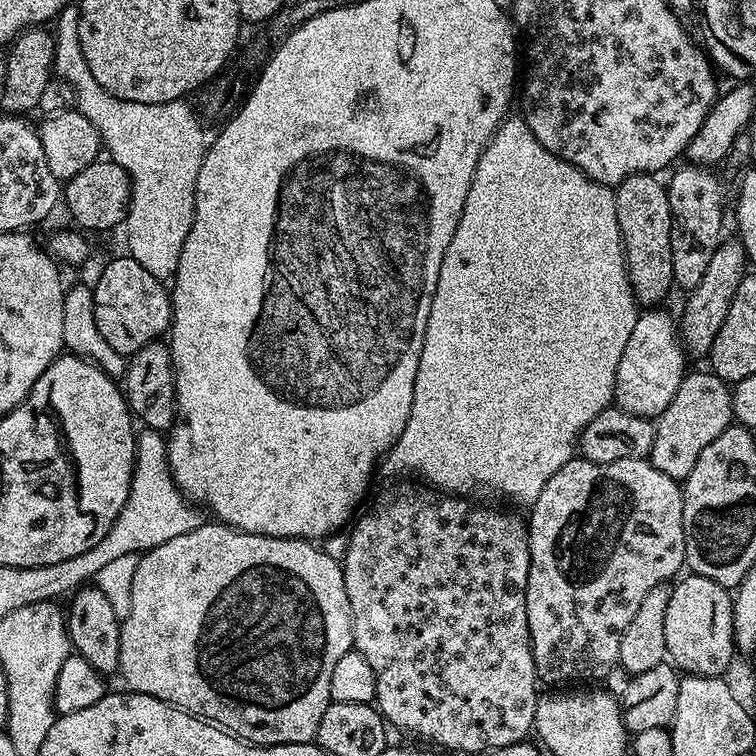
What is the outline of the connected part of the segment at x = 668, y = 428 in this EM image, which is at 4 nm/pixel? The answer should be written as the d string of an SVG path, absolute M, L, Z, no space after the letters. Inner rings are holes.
M711 370L689 371L670 406L666 406L662 415L655 417L656 433L650 453L652 465L677 482L687 480L690 470L694 470L694 462L698 462L698 454L702 454L702 450L722 434L722 430L729 428L733 420L729 381L718 378Z

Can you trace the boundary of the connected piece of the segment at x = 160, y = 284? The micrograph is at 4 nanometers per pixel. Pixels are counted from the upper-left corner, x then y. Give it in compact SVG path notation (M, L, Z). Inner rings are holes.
M121 254L112 260L100 272L96 284L92 288L92 320L98 322L98 334L106 338L106 342L118 354L131 358L142 346L159 341L160 336L172 327L172 298L165 281L154 278L150 270L138 266L138 262L130 255Z

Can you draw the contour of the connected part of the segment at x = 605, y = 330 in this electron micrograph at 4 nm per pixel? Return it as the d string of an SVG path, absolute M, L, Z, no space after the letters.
M512 114L500 121L486 150L482 150L478 158L478 166L470 182L470 194L466 194L466 206L462 206L462 218L442 258L442 270L438 270L438 286L430 302L430 318L426 318L424 345L418 374L414 378L410 418L386 457L386 464L394 471L413 472L424 479L421 481L425 485L445 494L467 497L472 494L468 492L493 492L516 504L531 506L535 504L538 494L542 494L542 486L546 486L546 482L550 482L550 478L554 478L566 462L574 459L580 433L603 408L613 403L620 352L626 350L626 341L634 330L638 315L636 295L632 293L624 261L624 243L618 230L615 197L615 191L609 185L590 179L580 168L550 154L550 150L534 138L523 115Z

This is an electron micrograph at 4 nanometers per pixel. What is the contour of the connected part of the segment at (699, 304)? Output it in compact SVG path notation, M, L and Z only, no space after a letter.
M725 239L716 247L714 258L710 258L702 273L702 282L690 289L680 316L678 312L678 333L685 353L692 355L693 352L696 356L711 353L714 338L718 338L718 330L722 330L722 318L726 318L726 310L730 310L730 302L734 302L734 294L749 268L748 256L739 239Z

